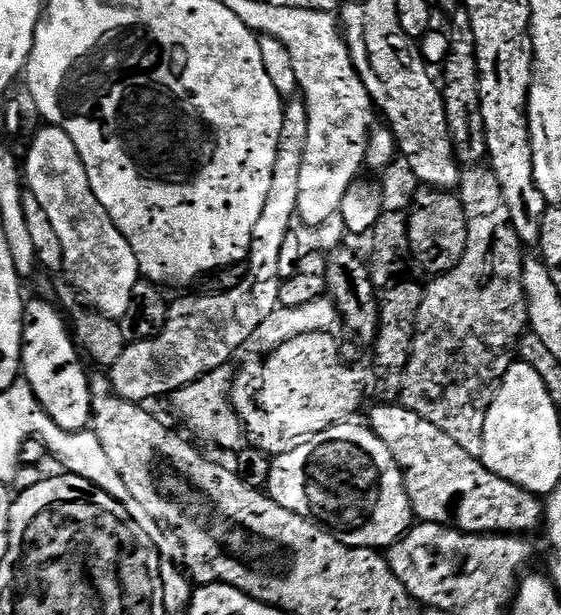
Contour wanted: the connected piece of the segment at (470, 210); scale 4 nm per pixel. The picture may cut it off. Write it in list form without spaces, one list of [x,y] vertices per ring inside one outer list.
[[[467,166],[460,171],[459,187],[457,195],[461,206],[465,210],[465,222],[467,223],[467,241],[465,242],[465,254],[461,254],[461,262],[453,266],[453,270],[436,275],[431,285],[426,285],[423,293],[423,301],[417,314],[415,323],[415,341],[411,347],[411,357],[407,368],[403,372],[403,388],[399,391],[398,399],[403,407],[413,410],[413,414],[421,414],[425,422],[433,422],[437,430],[445,430],[461,450],[466,450],[470,456],[482,457],[483,435],[485,434],[485,414],[489,414],[489,406],[495,397],[495,391],[503,381],[503,375],[513,363],[513,353],[524,332],[528,331],[527,323],[527,299],[523,290],[523,261],[525,259],[525,245],[520,240],[517,230],[513,230],[513,222],[509,218],[509,206],[505,202],[505,194],[501,194],[501,182],[497,182],[497,174],[493,174],[490,166]]]

